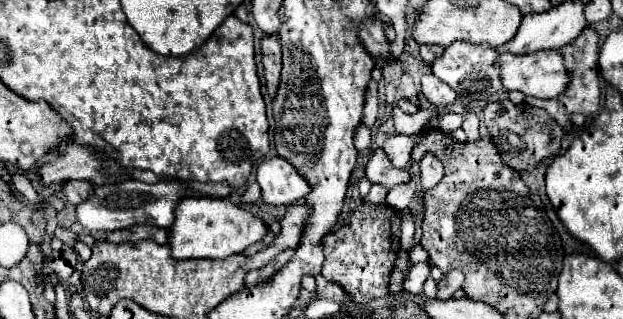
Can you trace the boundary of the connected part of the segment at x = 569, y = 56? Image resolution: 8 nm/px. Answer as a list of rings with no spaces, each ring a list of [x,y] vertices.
[[[584,28],[582,34],[572,40],[570,44],[566,44],[562,50],[564,62],[566,62],[566,70],[572,74],[570,78],[570,86],[566,88],[566,92],[554,100],[540,100],[540,98],[526,98],[526,102],[530,106],[536,108],[544,108],[560,126],[564,132],[572,130],[572,120],[570,116],[580,112],[580,114],[594,114],[600,108],[600,78],[598,78],[598,34],[594,30]]]

